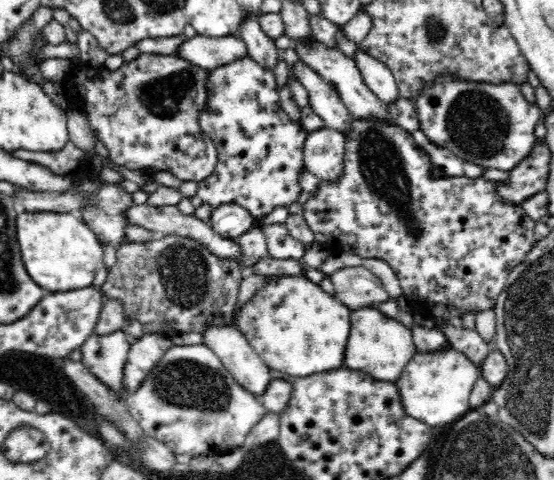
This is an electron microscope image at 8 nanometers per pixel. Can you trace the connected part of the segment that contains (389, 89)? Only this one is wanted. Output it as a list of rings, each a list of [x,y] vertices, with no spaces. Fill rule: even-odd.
[[[360,44],[356,46],[357,51],[353,59],[364,83],[381,102],[395,102],[400,97],[400,92],[393,72],[373,55],[367,54]]]

